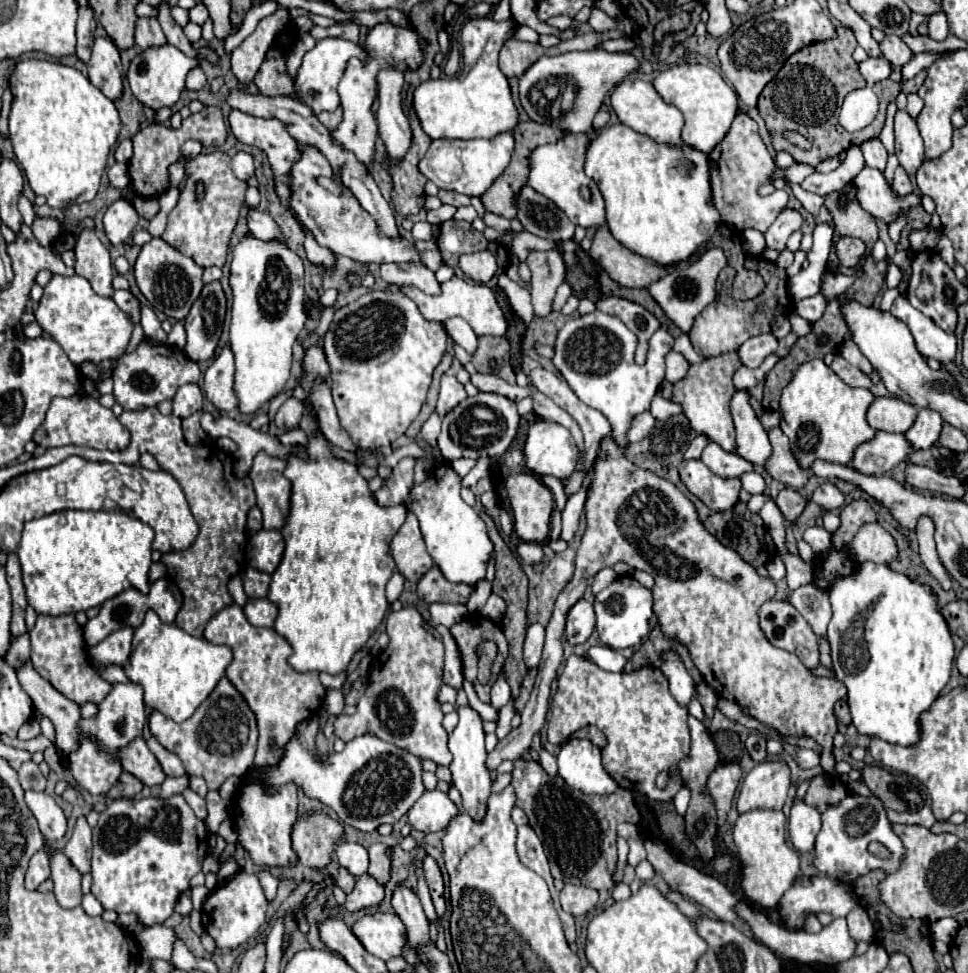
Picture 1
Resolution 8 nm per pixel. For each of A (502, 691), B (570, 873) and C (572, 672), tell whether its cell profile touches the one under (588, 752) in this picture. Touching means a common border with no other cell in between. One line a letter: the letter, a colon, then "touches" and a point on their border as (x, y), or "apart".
A: apart
B: touches (585, 793)
C: touches (606, 770)

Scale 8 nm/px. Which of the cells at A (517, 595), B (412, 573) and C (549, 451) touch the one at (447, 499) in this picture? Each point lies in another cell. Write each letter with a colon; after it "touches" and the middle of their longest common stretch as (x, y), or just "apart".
A: touches (490, 538)
B: touches (422, 536)
C: apart

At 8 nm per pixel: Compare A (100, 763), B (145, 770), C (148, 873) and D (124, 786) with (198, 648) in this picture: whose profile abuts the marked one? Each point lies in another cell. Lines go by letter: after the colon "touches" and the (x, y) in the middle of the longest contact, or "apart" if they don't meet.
A: touches (143, 692)
B: apart
C: apart
D: apart

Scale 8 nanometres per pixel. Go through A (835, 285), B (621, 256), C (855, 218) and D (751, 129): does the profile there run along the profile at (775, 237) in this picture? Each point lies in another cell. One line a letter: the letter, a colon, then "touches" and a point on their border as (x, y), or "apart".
A: apart
B: apart
C: apart
D: touches (774, 220)

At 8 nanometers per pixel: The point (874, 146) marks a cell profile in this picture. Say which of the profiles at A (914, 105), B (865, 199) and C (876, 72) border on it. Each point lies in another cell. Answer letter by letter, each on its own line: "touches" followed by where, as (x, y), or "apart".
A: apart
B: touches (873, 167)
C: apart

